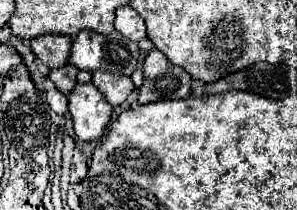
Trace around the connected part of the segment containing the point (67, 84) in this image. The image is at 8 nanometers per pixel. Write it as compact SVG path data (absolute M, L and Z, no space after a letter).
M66 64L62 68L56 68L56 70L50 70L50 78L52 82L56 84L56 88L64 94L70 94L72 88L76 86L76 74L78 74L78 68L72 66L72 64Z

